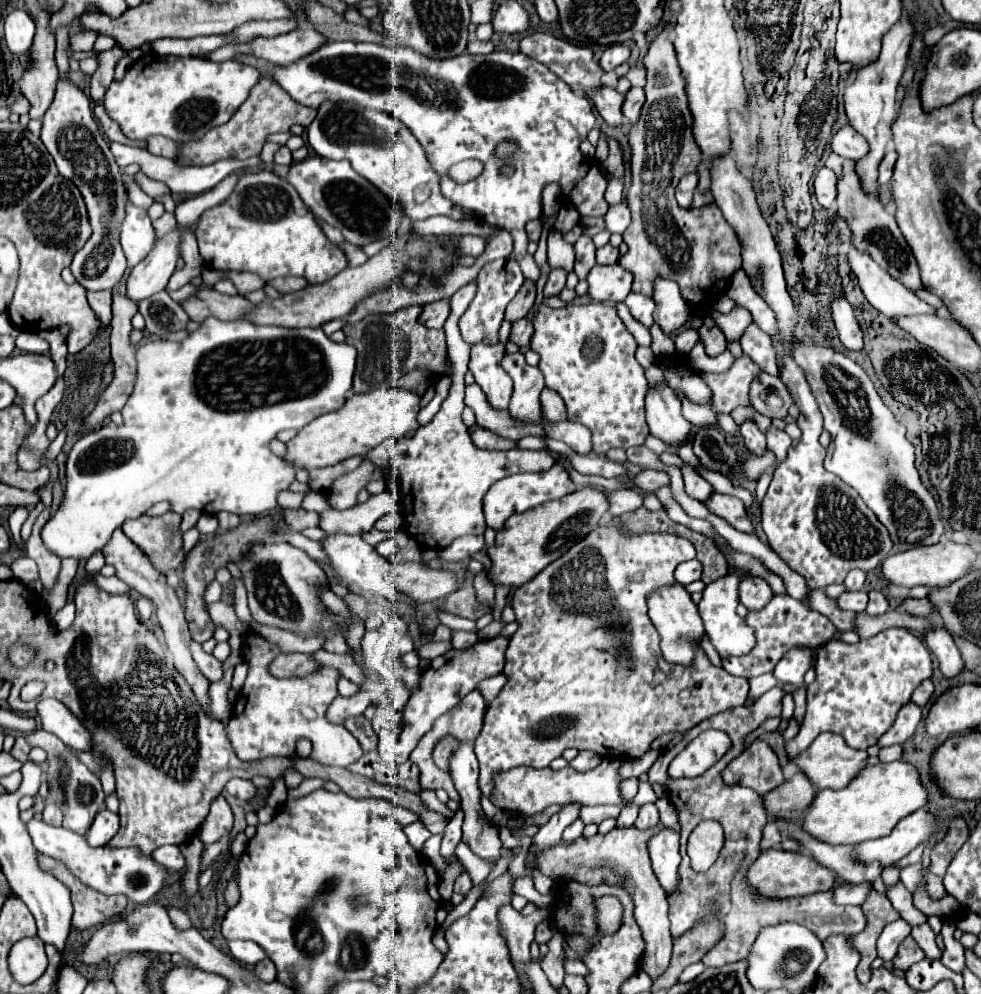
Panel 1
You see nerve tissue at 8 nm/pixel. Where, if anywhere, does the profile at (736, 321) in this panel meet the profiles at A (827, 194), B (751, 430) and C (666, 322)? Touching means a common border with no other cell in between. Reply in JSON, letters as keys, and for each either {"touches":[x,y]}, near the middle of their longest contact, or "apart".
{"A":"apart","B":"apart","C":"apart"}

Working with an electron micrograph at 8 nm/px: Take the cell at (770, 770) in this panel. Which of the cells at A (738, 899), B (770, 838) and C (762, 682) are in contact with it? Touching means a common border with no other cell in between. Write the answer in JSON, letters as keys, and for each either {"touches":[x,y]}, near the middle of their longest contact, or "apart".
{"A":{"touches":[737,784]},"B":"apart","C":"apart"}

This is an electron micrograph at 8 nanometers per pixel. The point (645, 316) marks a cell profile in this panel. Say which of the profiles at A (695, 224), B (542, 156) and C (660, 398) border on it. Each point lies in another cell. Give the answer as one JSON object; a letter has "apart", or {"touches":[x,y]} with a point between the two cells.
{"A":{"touches":[642,293]},"B":"apart","C":"apart"}

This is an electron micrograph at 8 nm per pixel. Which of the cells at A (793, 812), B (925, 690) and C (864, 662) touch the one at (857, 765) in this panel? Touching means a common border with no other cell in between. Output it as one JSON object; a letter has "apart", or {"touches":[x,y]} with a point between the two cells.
{"A":{"touches":[806,777]},"B":"apart","C":{"touches":[832,732]}}

